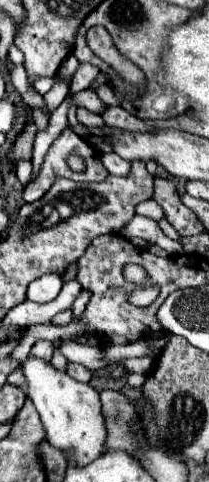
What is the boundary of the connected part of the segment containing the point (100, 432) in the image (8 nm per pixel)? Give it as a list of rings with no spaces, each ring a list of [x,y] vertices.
[[[28,357],[22,363],[22,373],[26,379],[26,395],[40,413],[48,441],[62,451],[74,451],[72,457],[76,465],[88,465],[92,459],[102,455],[106,431],[104,417],[100,415],[98,391],[94,391],[88,383],[72,379],[66,371],[56,369],[50,361],[40,357]]]

